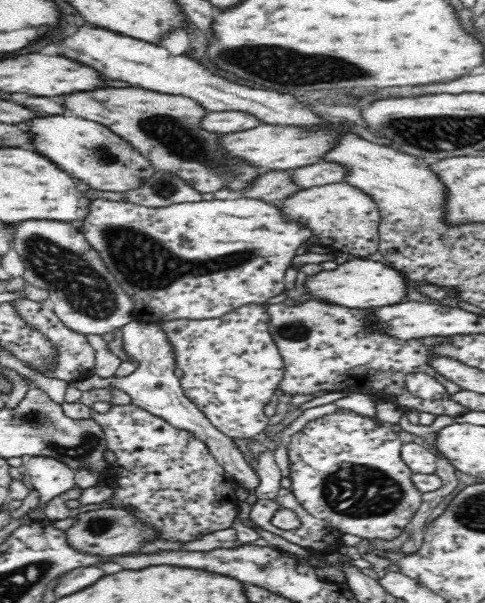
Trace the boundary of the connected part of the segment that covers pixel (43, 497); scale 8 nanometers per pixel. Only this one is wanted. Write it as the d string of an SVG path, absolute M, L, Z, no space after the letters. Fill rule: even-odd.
M31 457L26 464L22 464L21 470L30 477L30 482L39 492L39 503L27 514L28 522L48 520L44 512L47 502L76 485L74 469L56 458Z

